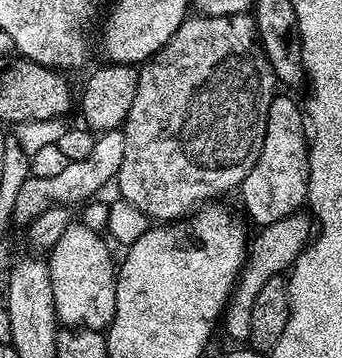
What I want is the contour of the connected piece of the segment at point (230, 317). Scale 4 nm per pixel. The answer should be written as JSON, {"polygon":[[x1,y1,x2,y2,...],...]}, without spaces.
{"polygon":[[294,212,280,221,273,222,272,225,261,228,257,233,256,239,251,240,246,263,238,276,222,319,222,325,225,325,227,333,242,342,249,340,250,337,252,306,257,294,274,275,283,274,292,267,300,253,310,245,314,236,314,221,307,212]]}

